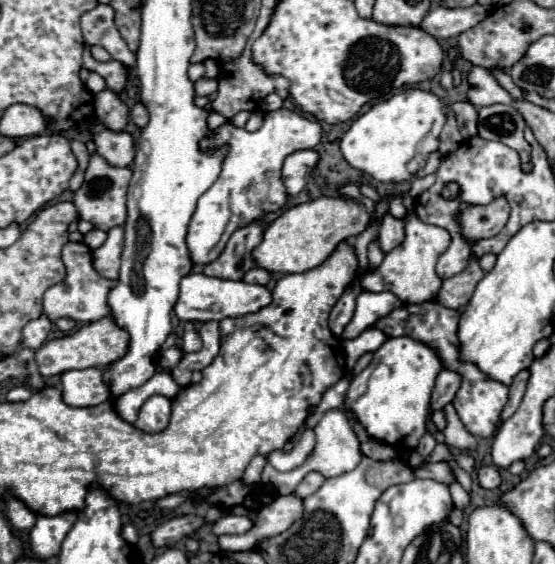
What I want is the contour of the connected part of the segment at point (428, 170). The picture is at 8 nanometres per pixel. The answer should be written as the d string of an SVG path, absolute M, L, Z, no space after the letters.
M432 152L430 154L430 158L428 158L428 162L426 162L426 166L416 174L416 176L426 176L426 174L434 174L436 170L438 170L438 166L440 166L440 162L442 162L442 154L440 152Z

